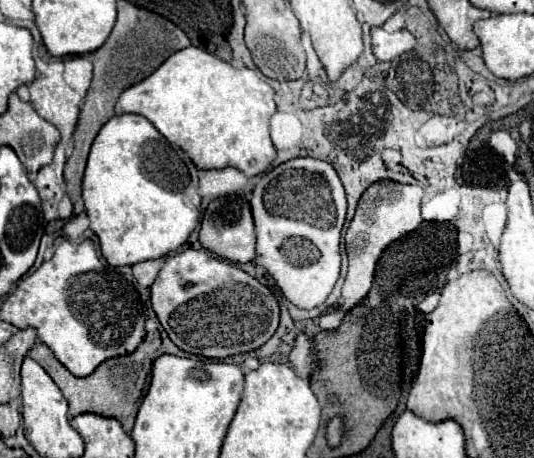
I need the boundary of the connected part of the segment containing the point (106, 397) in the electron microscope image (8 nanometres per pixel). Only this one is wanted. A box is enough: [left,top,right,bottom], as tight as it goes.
[29,332,161,432]

